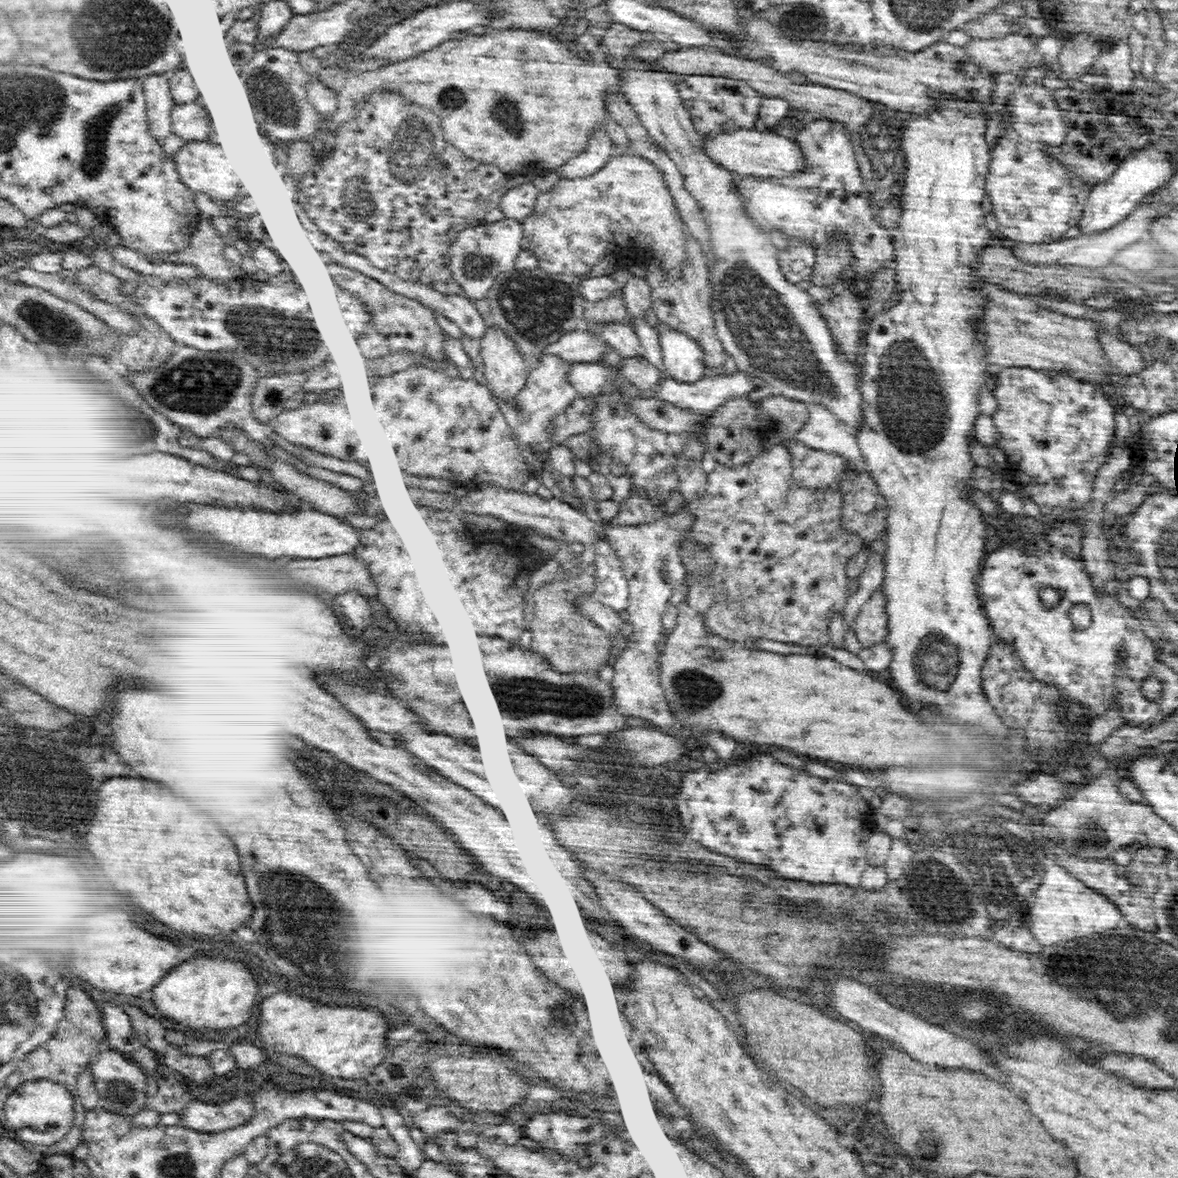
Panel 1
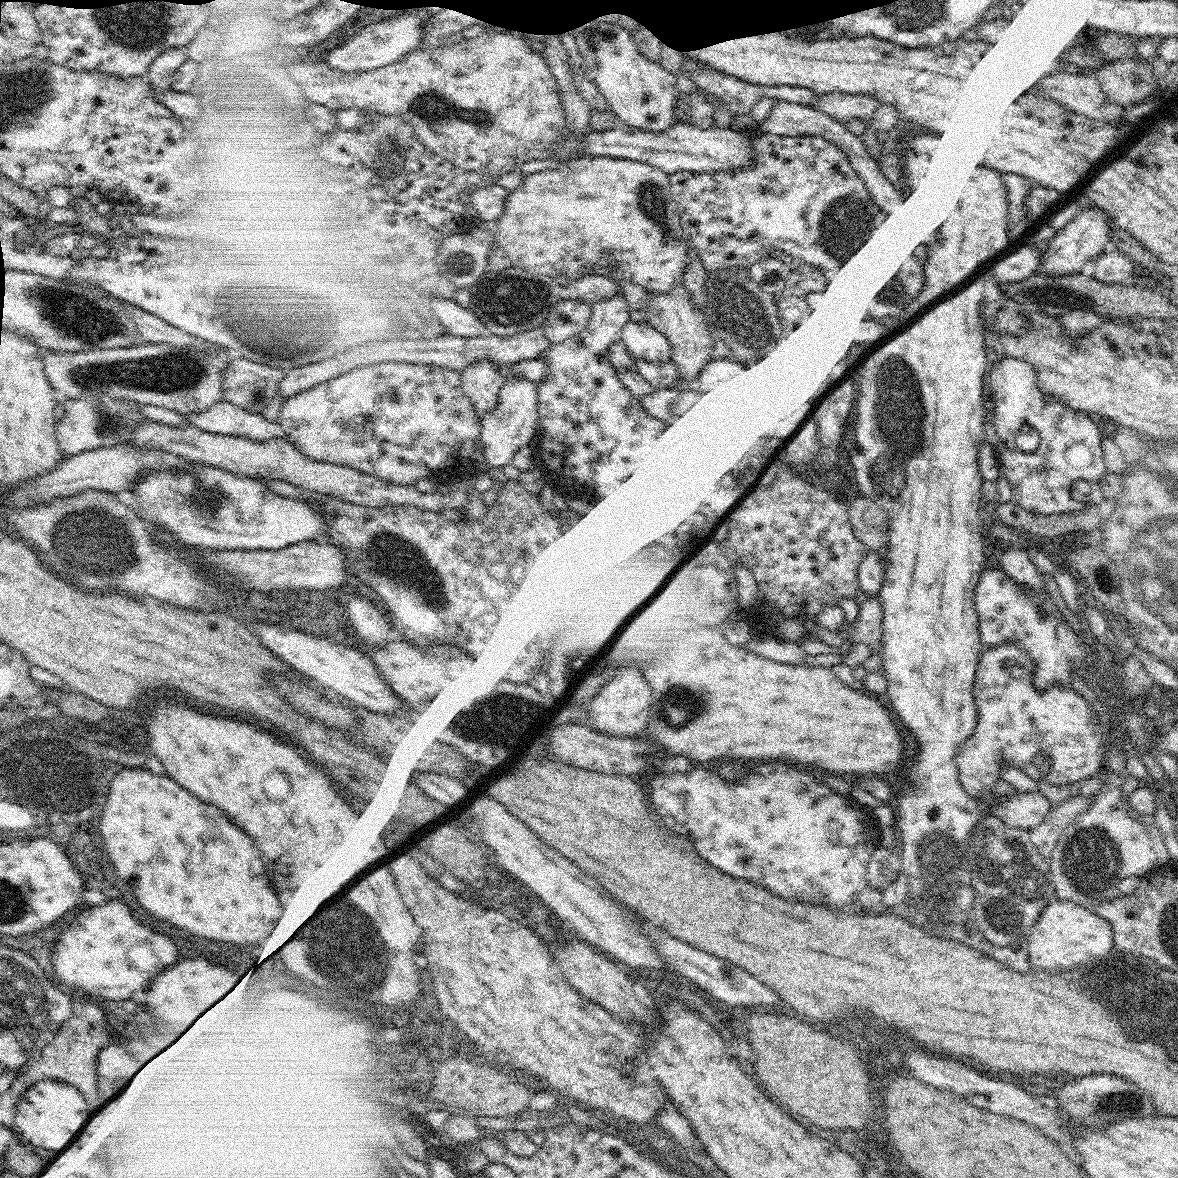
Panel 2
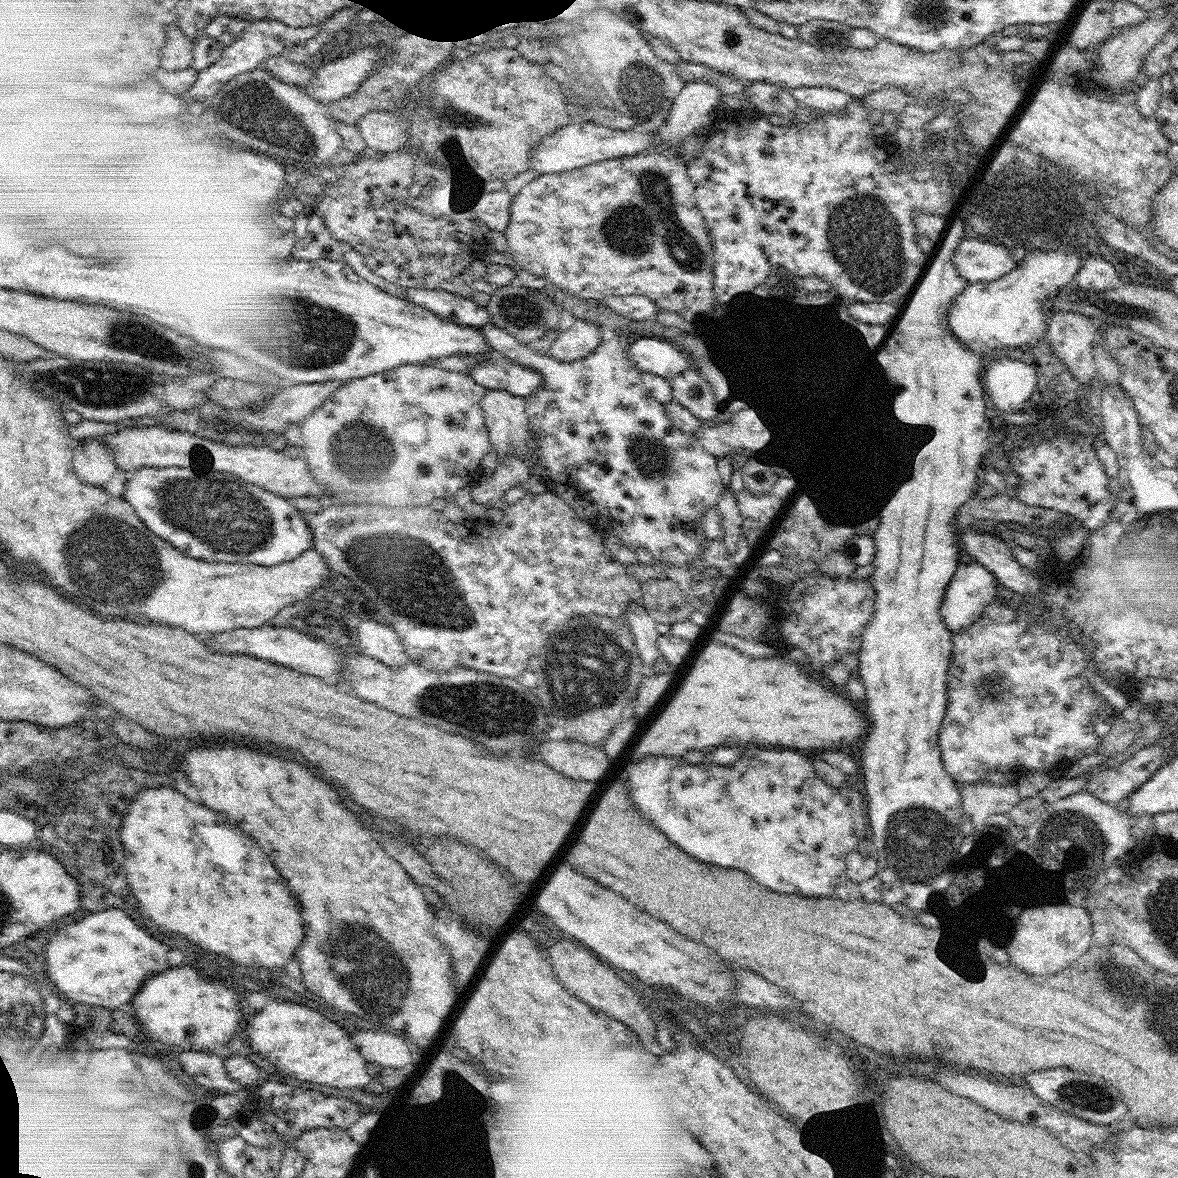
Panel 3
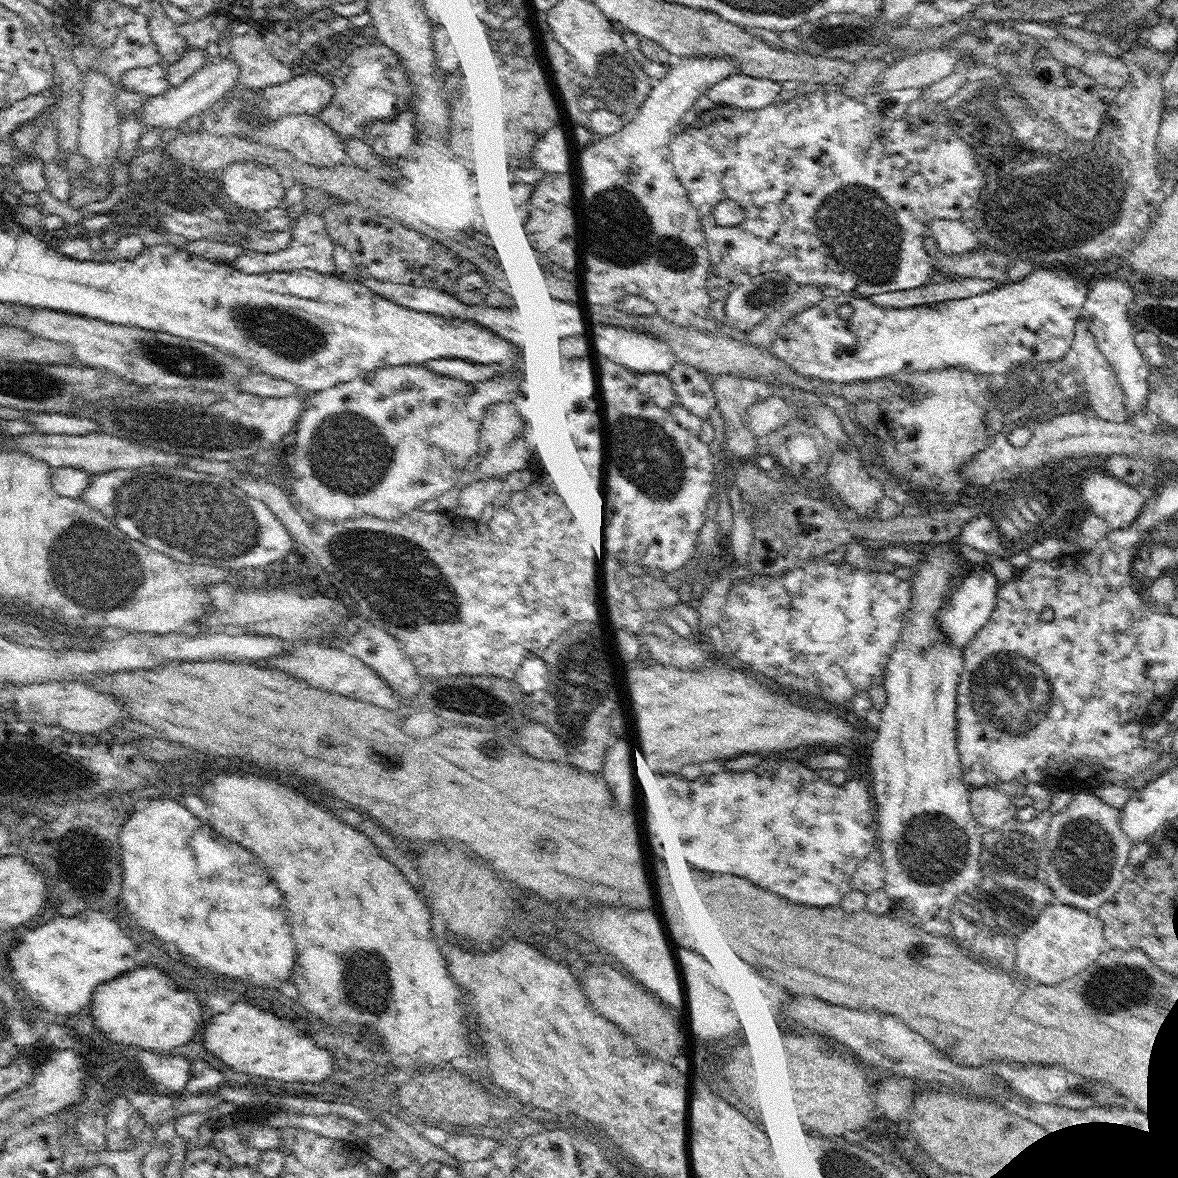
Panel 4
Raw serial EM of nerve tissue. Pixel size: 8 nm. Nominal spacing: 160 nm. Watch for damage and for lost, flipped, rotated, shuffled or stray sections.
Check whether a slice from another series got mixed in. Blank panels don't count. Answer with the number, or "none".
none

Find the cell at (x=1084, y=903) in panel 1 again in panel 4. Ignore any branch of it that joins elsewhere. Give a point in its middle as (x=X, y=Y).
(x=1066, y=941)

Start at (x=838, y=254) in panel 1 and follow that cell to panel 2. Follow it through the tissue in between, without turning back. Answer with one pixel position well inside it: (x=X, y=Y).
(x=805, y=280)

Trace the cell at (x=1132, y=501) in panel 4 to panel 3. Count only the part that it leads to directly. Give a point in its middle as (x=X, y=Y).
(x=1063, y=475)

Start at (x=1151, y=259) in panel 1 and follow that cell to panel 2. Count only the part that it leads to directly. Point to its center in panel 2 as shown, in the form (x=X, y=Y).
(x=1112, y=268)

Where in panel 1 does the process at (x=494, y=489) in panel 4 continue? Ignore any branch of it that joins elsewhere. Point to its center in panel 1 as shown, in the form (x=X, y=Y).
(x=532, y=417)

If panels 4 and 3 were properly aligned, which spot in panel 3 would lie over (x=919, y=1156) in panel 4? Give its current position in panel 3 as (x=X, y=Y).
(x=909, y=1158)

